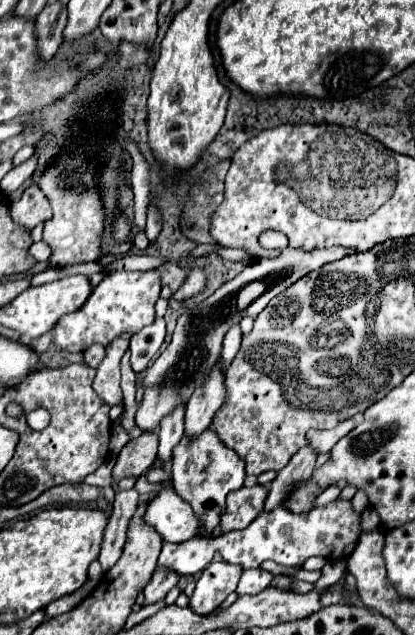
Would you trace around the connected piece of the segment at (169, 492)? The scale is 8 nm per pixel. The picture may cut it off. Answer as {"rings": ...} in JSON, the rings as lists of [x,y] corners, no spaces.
{"rings":[[[172,480],[160,482],[160,490],[146,506],[144,522],[154,526],[166,542],[186,542],[196,536],[208,538],[206,532],[202,532],[190,504],[176,494]]]}

